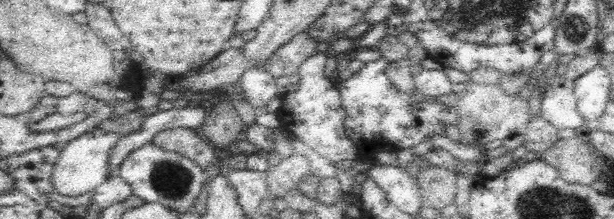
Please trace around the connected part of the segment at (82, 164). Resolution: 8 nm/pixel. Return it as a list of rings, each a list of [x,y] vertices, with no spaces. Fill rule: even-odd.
[[[106,126],[92,129],[72,139],[62,147],[63,151],[58,157],[50,180],[54,184],[54,191],[62,195],[77,196],[88,191],[94,191],[110,173],[111,153],[114,145],[120,141],[122,134],[110,131]]]

